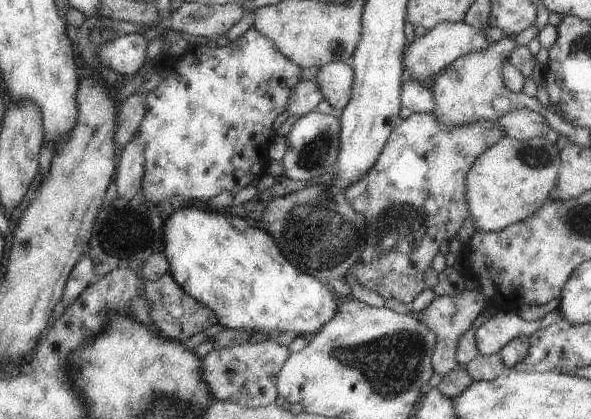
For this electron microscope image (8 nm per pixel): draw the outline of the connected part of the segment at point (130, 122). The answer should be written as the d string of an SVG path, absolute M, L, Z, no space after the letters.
M135 92L120 103L120 114L116 114L116 118L120 118L120 122L116 124L116 146L120 146L120 149L130 142L132 134L137 132L138 125L147 112L144 106L146 94L148 92Z

